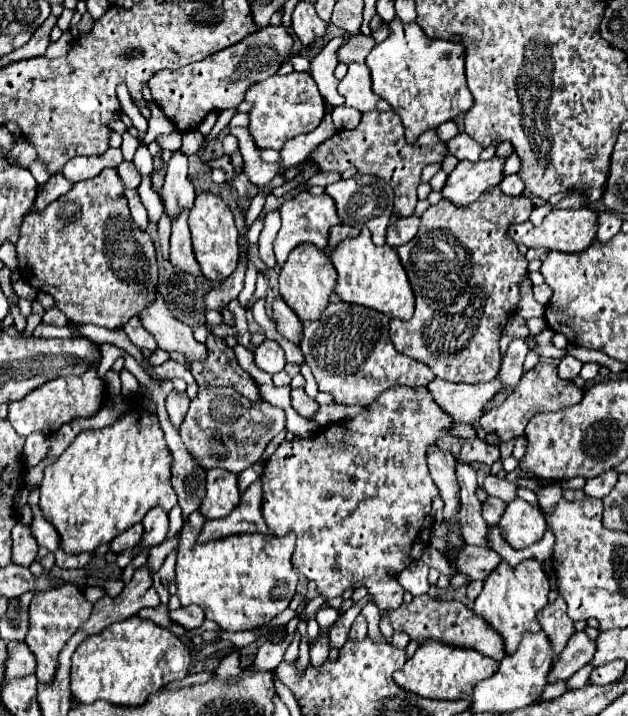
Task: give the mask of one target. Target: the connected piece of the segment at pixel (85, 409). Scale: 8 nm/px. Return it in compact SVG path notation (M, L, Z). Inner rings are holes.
M91 368L83 376L69 376L69 378L55 378L53 382L47 382L33 390L33 394L27 394L23 400L9 404L9 422L15 426L15 430L21 436L29 436L33 432L53 434L53 430L59 430L61 424L71 422L77 416L93 416L101 404L103 404L103 392L105 386L97 376L97 368Z

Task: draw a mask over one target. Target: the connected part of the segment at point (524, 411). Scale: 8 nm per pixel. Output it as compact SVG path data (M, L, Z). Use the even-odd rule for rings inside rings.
M539 362L533 370L529 370L521 378L515 392L499 408L493 408L491 412L483 414L481 428L485 432L497 432L501 436L501 440L507 442L507 440L513 440L513 438L523 434L523 430L525 430L527 422L533 418L533 414L537 414L537 412L557 412L561 408L577 404L581 398L583 398L581 388L577 388L571 380L559 378L555 362Z

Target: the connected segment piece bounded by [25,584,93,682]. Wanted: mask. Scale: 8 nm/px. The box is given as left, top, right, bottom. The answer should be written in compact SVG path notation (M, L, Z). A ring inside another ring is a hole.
M69 584L57 586L43 594L37 594L31 600L29 630L27 630L25 642L37 658L39 682L49 682L49 678L53 678L53 670L57 668L57 656L59 656L61 648L79 630L79 626L91 616L91 608L93 608L93 604L83 596L83 592L77 586L69 586Z

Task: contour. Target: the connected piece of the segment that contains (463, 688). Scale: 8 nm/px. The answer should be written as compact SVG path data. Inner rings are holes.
M425 642L425 646L417 648L415 656L393 674L393 680L397 686L401 686L407 692L413 692L421 698L431 700L465 700L473 692L475 684L493 676L499 668L499 662L469 650L469 648L451 648L441 642Z

